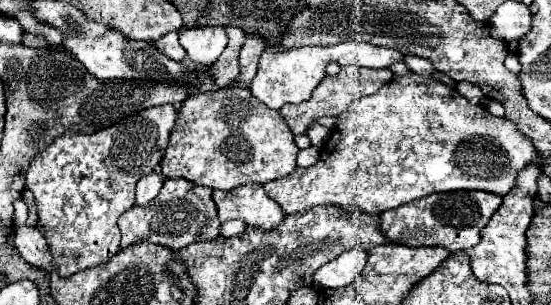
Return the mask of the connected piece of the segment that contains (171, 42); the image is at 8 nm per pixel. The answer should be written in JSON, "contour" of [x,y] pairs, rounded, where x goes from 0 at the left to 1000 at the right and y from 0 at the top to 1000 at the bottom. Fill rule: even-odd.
{"contour":[[[305,105],[305,111],[290,118],[279,144],[283,144],[283,157],[287,157],[294,177],[301,177],[305,190],[312,190],[312,197],[319,197],[319,203],[334,203],[338,170],[334,170],[334,157],[330,157],[327,138],[323,138],[323,105]]]}

